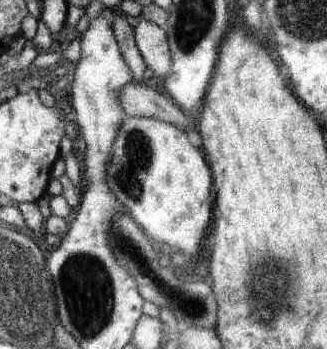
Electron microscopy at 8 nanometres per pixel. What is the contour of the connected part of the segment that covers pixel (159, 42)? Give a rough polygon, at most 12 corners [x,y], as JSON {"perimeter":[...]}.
{"perimeter":[[141,18],[134,41],[146,67],[172,67],[166,31]]}

